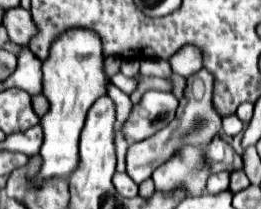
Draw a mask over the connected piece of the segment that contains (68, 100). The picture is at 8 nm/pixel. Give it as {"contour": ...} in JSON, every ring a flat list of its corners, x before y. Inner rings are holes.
{"contour":[[74,29,66,31,66,35,58,35,50,47,50,55,46,57,44,71,44,95,50,101,50,111,40,119,44,129,44,145,40,155,44,159,42,171,36,177,36,183,48,177,68,177,78,165,78,137,82,131,82,121,90,105,106,95,106,87,110,85,110,77,104,73,104,55,102,55,102,39,94,35,94,31]]}

